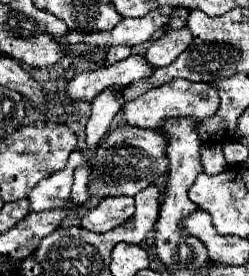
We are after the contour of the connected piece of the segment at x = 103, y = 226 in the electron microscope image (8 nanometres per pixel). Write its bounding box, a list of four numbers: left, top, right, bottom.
[80,197,134,233]

